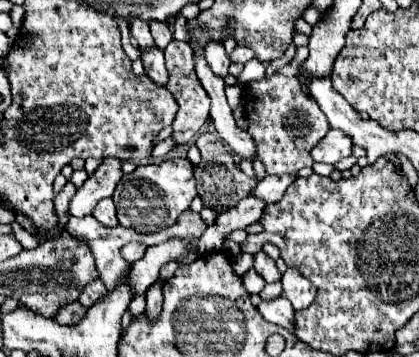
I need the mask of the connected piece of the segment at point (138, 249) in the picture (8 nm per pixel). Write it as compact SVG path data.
M132 241L132 243L128 243L128 245L122 249L122 255L124 255L126 261L132 263L132 261L138 261L140 257L144 257L146 249L148 249L148 245L138 243L138 241Z

